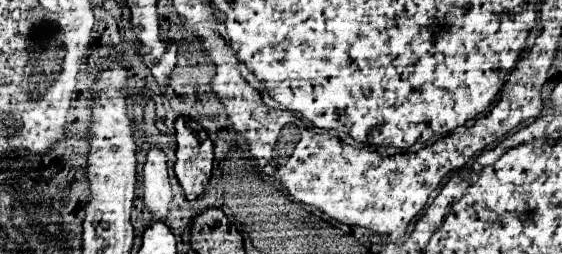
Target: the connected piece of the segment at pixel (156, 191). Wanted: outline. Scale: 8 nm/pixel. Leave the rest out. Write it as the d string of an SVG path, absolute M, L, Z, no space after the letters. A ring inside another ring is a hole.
M152 147L148 153L148 161L144 165L144 205L152 213L152 221L166 221L172 191L168 183L166 171L166 155L160 147Z

